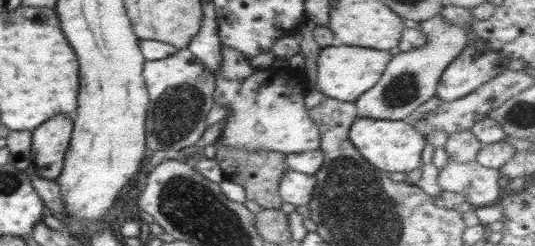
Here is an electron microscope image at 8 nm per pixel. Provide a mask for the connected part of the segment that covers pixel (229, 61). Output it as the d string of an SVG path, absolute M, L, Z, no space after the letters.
M222 45L222 65L215 75L213 98L216 105L225 105L230 111L221 141L248 151L265 149L289 154L320 150L320 130L306 111L308 80L303 71L274 66L255 70L250 65L244 55Z

